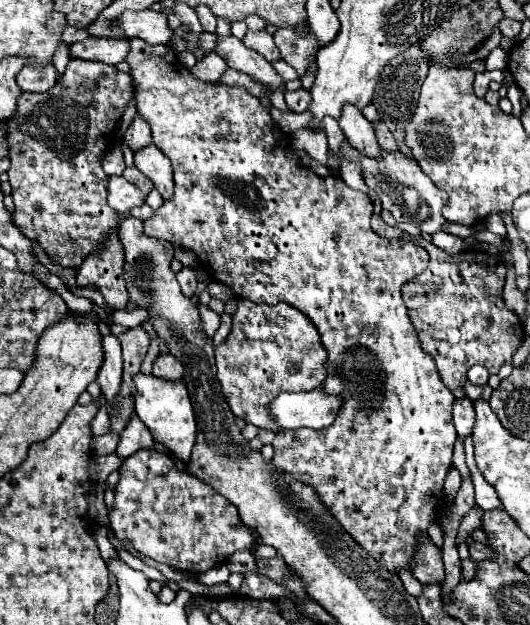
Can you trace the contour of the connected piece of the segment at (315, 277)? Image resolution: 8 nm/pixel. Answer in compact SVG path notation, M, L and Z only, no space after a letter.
M132 38L130 42L130 54L126 56L126 62L132 66L132 78L134 78L134 94L136 94L136 106L138 112L144 116L144 120L152 128L152 142L172 160L174 168L174 196L164 202L150 220L144 222L144 234L166 240L170 244L178 244L182 248L190 248L202 264L208 264L208 272L214 280L228 284L234 288L234 294L238 298L248 298L252 302L264 302L264 304L278 304L286 302L294 308L298 308L302 314L306 314L312 324L318 328L318 334L322 338L322 346L328 352L328 368L326 378L320 386L324 394L338 396L342 400L342 406L338 410L338 416L332 426L326 430L286 430L278 432L272 446L274 446L274 466L278 470L284 470L292 474L296 480L312 486L316 494L320 496L322 504L328 508L328 512L340 522L340 526L372 556L378 560L380 566L384 566L388 572L398 574L398 570L406 568L410 570L412 558L418 548L418 538L426 534L428 526L438 520L436 504L438 500L444 500L444 478L452 466L452 448L456 442L456 430L452 424L452 402L456 400L450 390L440 382L440 374L436 374L436 366L424 350L420 350L420 340L416 338L416 332L412 330L412 320L408 318L408 310L404 306L400 288L410 278L416 278L422 274L428 266L428 252L412 242L406 240L384 240L376 236L370 230L370 214L372 214L372 202L366 198L366 194L352 190L350 186L344 186L340 178L332 176L316 176L312 170L302 168L294 160L286 158L287 147L282 143L282 137L278 136L279 127L270 118L268 110L262 108L260 100L252 94L248 94L244 88L238 86L224 86L224 84L212 84L192 78L186 66L182 66L176 58L176 54L168 46L150 46L144 44L140 38Z

